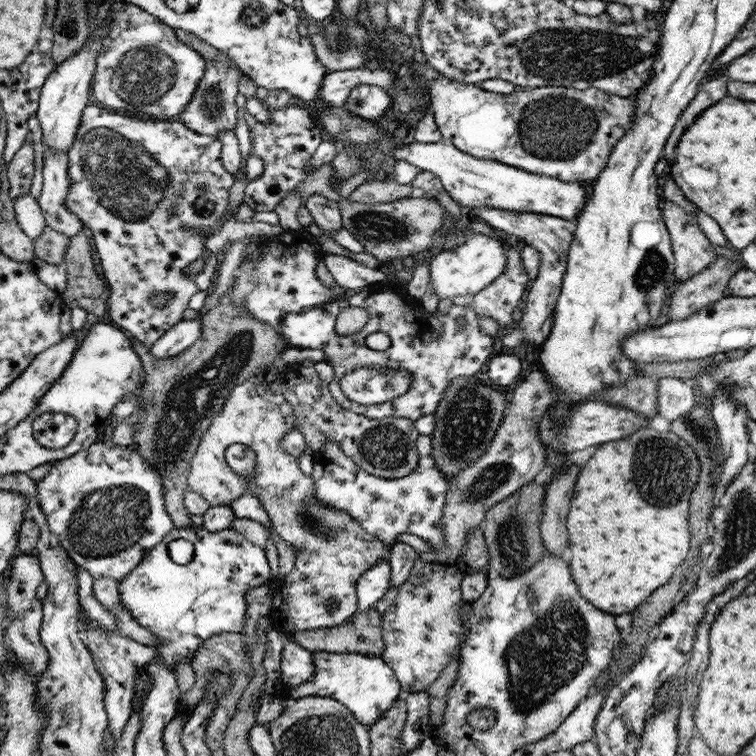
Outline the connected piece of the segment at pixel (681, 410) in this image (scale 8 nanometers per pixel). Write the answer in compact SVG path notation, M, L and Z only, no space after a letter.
M658 379L657 414L668 422L675 421L694 406L694 394L694 386L684 379Z

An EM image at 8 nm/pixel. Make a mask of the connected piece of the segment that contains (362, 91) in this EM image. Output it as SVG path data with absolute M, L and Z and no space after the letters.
M359 84L349 92L344 107L360 117L378 119L382 115L390 115L392 99L379 86Z

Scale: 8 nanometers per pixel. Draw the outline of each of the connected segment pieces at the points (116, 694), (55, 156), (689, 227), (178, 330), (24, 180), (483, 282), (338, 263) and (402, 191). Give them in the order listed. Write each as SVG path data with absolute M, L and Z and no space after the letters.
M85 613L80 614L79 626L82 639L92 653L93 661L96 664L95 668L100 670L100 675L104 678L106 694L103 700L105 711L108 713L108 727L115 744L117 744L131 715L137 674L146 663L157 658L159 652L156 647L140 644L131 638L118 635L116 632L101 632L99 628L91 628L87 624Z
M45 148L42 162L43 189L38 202L47 224L72 238L82 233L85 224L69 212L64 204L69 191L69 159L66 151Z
M667 200L661 215L669 230L675 258L674 282L682 284L700 273L704 267L710 266L716 258L714 246L696 219L679 204Z
M182 320L150 347L150 354L157 359L167 359L187 350L202 335L202 324L197 320Z
M27 134L24 144L20 150L16 151L12 162L8 164L6 170L6 180L10 184L8 196L16 200L22 194L29 193L34 176L34 145L32 145L32 135Z
M473 234L462 246L433 255L429 266L428 292L433 292L440 299L453 299L456 296L473 295L480 292L502 274L506 266L508 248L510 248L510 243L505 244L485 234Z
M325 253L325 263L339 291L346 293L357 292L365 287L389 281L386 272L364 266L342 255Z
M373 179L354 188L349 199L352 202L363 202L364 204L381 204L386 201L410 197L412 189L411 184L398 184L392 180L378 181Z

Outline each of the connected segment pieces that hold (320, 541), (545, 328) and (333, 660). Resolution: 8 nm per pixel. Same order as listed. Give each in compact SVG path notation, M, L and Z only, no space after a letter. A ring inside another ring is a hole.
M276 364L258 368L258 372L248 378L243 384L238 384L227 396L225 406L210 423L209 431L198 446L194 455L192 466L189 468L189 490L197 492L205 498L210 506L229 505L235 501L248 487L255 490L255 495L261 500L267 512L273 530L277 535L295 548L295 561L293 569L279 580L278 587L273 594L273 606L268 612L274 630L291 638L296 630L320 629L333 627L351 619L357 610L357 580L372 565L378 561L388 561L391 546L383 545L379 538L366 532L347 512L330 505L319 503L313 492L315 482L312 475L304 474L298 465L298 459L282 450L280 441L284 435L295 426L295 412L292 405L285 399L280 390L282 374ZM232 444L242 444L254 450L256 456L255 474L240 476L228 468L225 459L227 447ZM334 598L338 606L331 609L328 600Z
M481 206L471 211L471 215L479 220L484 220L491 227L507 236L516 238L522 245L530 245L540 253L540 266L537 275L530 282L522 304L522 314L519 328L512 330L502 338L504 347L514 350L521 345L533 344L542 346L550 336L550 329L554 324L554 312L561 293L563 278L567 272L567 256L571 245L576 220L566 220L547 213L520 212Z
M322 650L312 652L312 662L315 673L308 682L298 686L283 682L272 693L278 695L283 693L290 701L306 696L322 696L337 700L368 728L379 716L388 712L396 699L400 698L400 683L386 657L362 653L331 653Z

